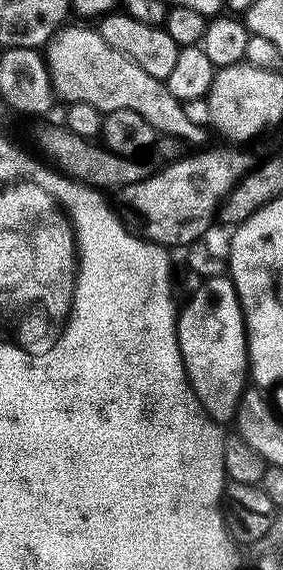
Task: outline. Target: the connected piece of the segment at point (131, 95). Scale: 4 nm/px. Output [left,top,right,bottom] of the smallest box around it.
[46,25,205,147]

